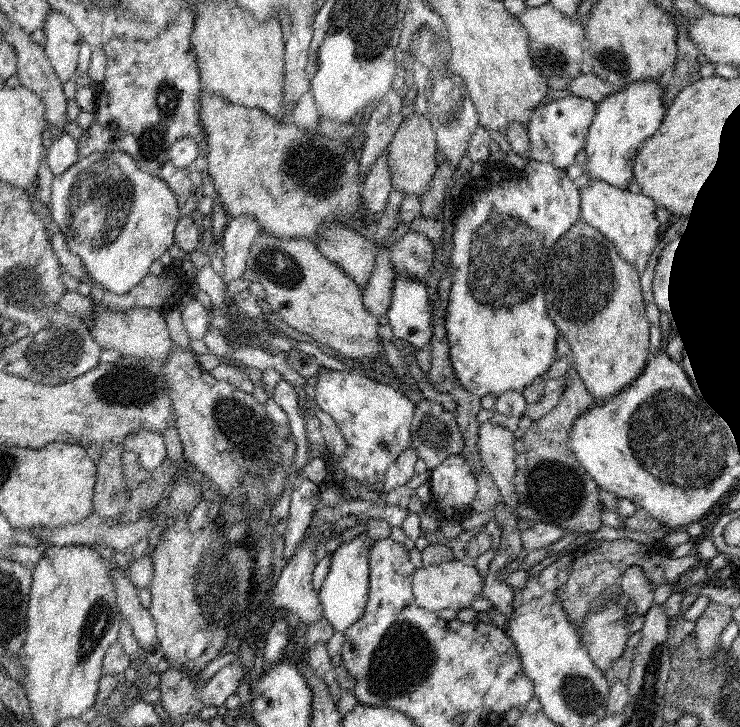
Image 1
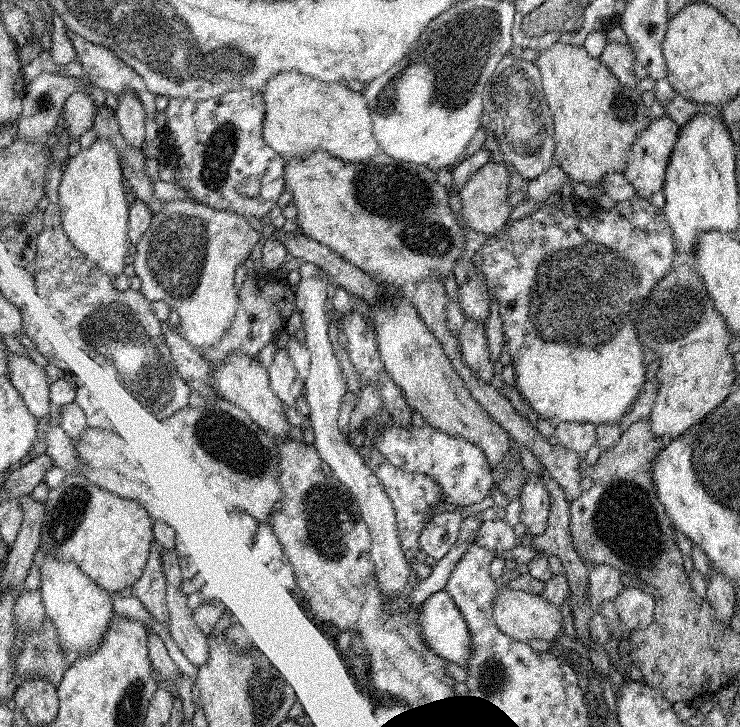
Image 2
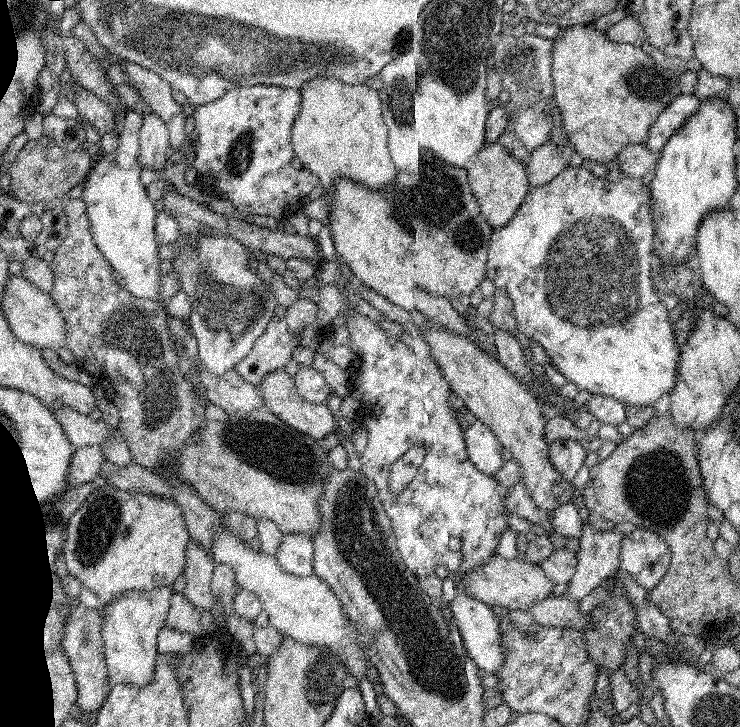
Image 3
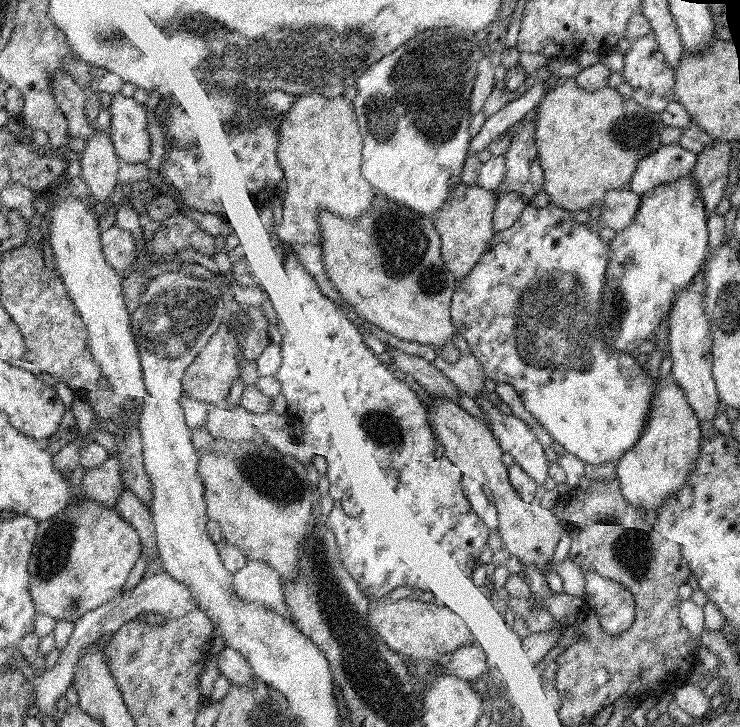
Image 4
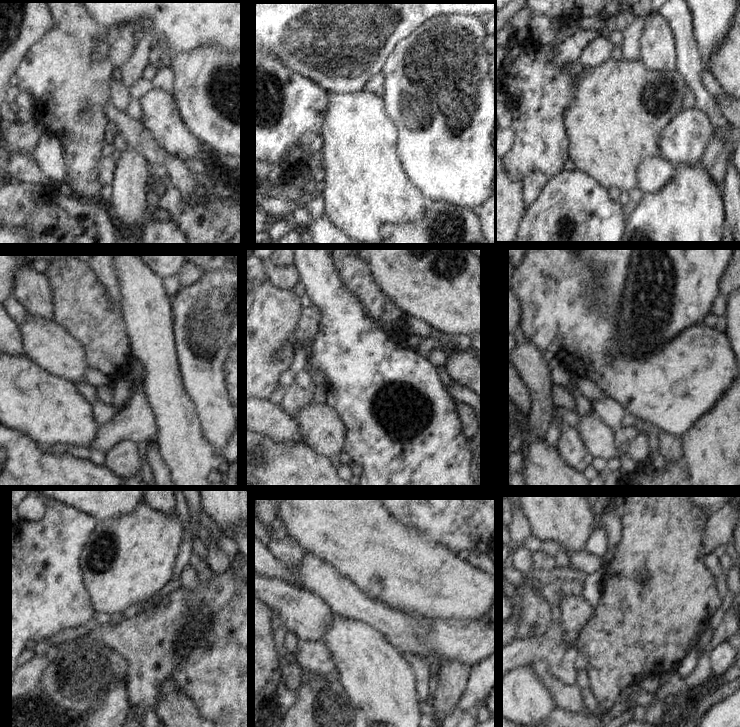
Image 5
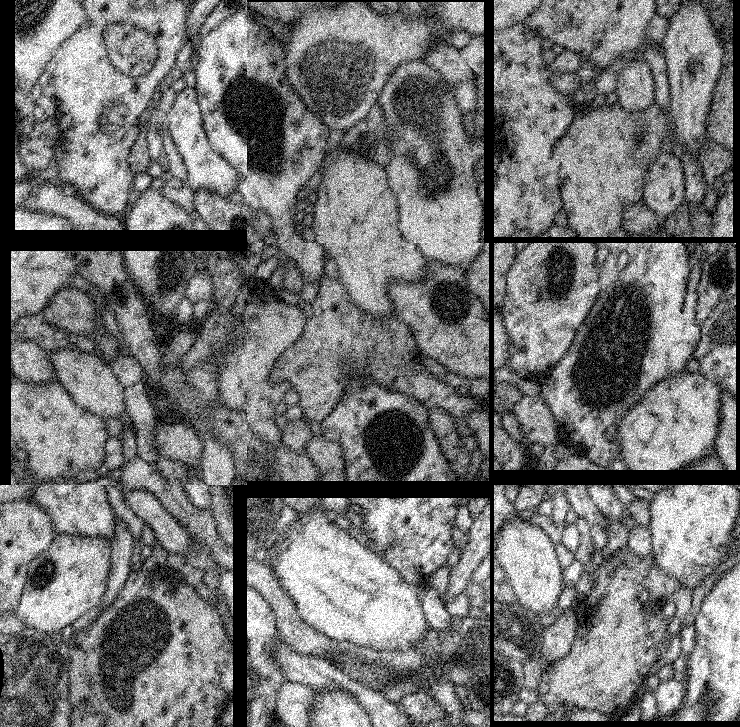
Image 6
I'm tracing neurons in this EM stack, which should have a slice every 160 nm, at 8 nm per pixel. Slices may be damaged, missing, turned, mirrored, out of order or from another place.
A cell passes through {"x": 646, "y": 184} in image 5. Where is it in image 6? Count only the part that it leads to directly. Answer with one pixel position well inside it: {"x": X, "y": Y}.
{"x": 636, "y": 218}

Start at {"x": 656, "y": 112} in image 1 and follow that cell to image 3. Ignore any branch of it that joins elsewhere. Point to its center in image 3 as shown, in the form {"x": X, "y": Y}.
{"x": 696, "y": 173}

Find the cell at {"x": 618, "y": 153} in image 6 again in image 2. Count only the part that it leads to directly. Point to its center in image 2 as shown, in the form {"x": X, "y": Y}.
{"x": 593, "y": 115}

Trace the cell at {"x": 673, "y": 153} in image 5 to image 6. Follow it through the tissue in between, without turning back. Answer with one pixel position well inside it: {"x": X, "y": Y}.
{"x": 663, "y": 189}

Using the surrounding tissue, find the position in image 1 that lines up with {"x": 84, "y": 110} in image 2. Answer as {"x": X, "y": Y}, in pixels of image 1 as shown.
{"x": 18, "y": 62}

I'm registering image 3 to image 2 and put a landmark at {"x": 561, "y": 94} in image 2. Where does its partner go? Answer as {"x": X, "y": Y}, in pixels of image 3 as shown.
{"x": 568, "y": 64}

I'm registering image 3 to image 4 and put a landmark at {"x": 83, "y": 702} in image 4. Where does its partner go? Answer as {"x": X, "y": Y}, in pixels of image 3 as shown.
{"x": 133, "y": 693}

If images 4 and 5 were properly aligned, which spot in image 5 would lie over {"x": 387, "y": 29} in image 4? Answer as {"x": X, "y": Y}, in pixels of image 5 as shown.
{"x": 399, "y": 12}

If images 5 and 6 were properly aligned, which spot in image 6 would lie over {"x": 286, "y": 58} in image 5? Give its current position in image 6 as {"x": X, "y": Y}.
{"x": 274, "y": 90}

